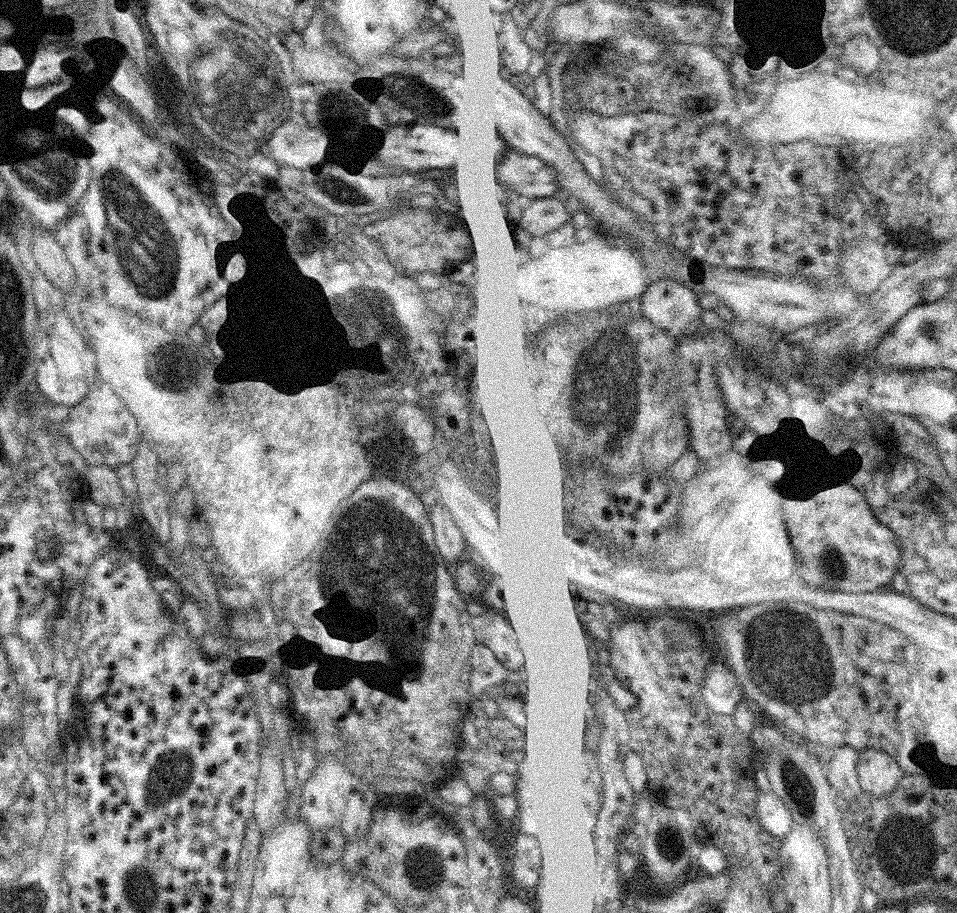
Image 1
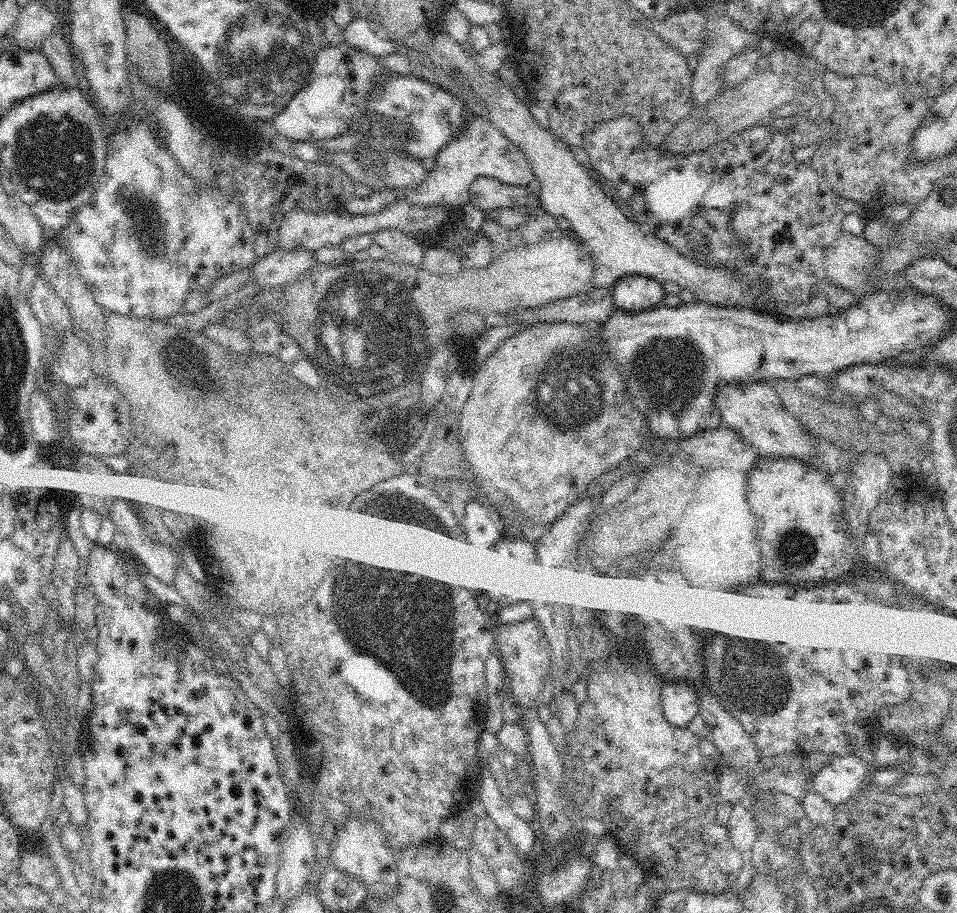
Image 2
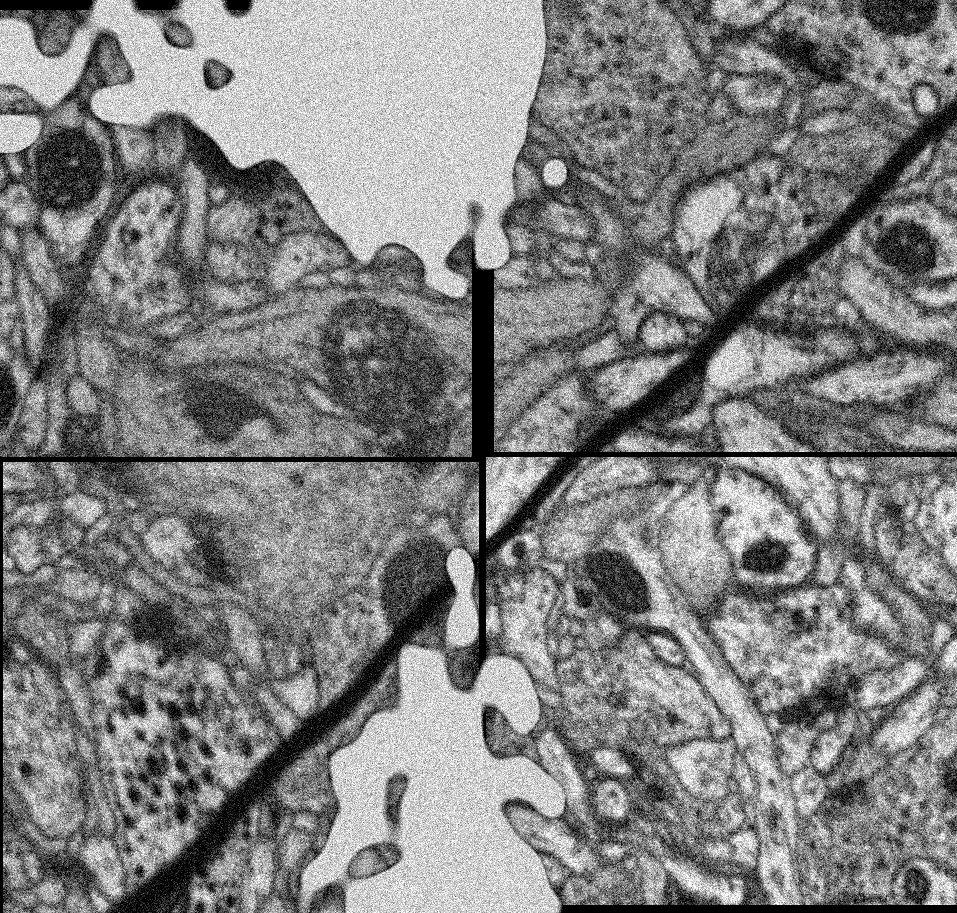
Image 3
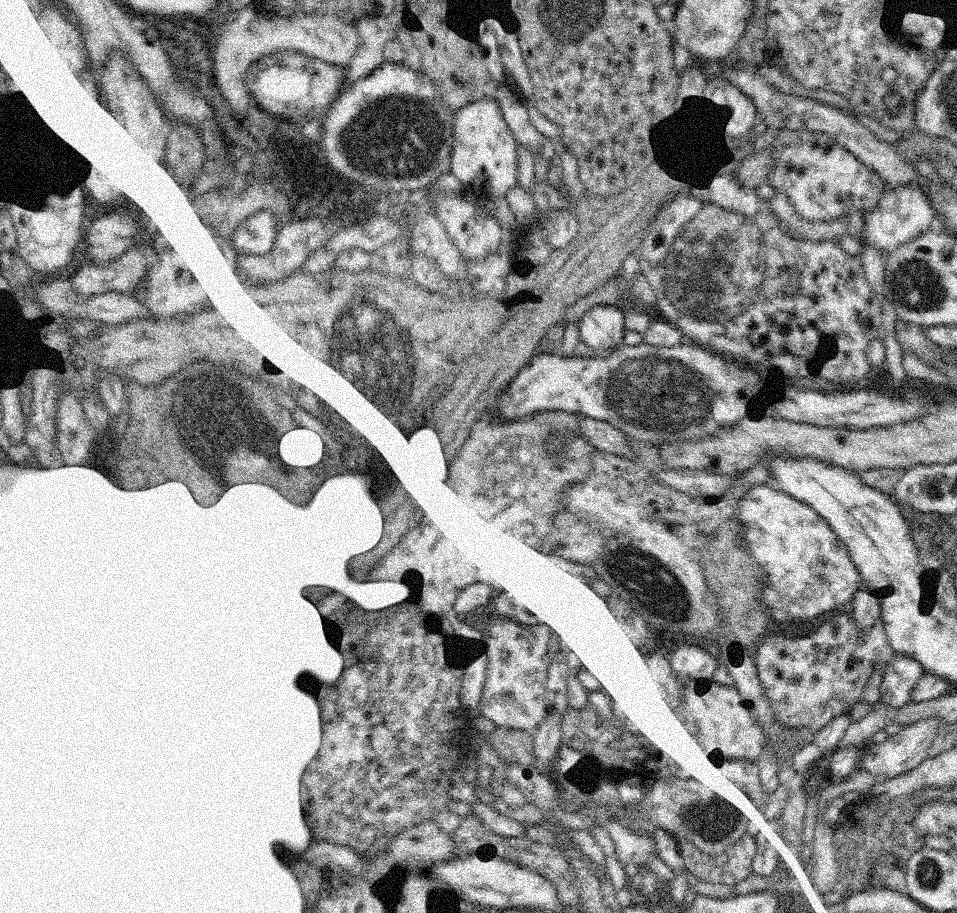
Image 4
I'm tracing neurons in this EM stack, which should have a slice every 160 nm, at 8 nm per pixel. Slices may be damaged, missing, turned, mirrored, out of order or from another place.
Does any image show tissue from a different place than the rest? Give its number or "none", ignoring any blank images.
none

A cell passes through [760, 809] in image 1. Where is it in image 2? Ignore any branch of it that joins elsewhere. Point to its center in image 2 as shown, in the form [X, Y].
[741, 828]

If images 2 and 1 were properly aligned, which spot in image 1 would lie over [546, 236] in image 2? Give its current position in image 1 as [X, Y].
[562, 243]

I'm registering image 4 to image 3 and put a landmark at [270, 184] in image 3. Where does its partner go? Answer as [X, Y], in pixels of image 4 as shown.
[304, 147]

